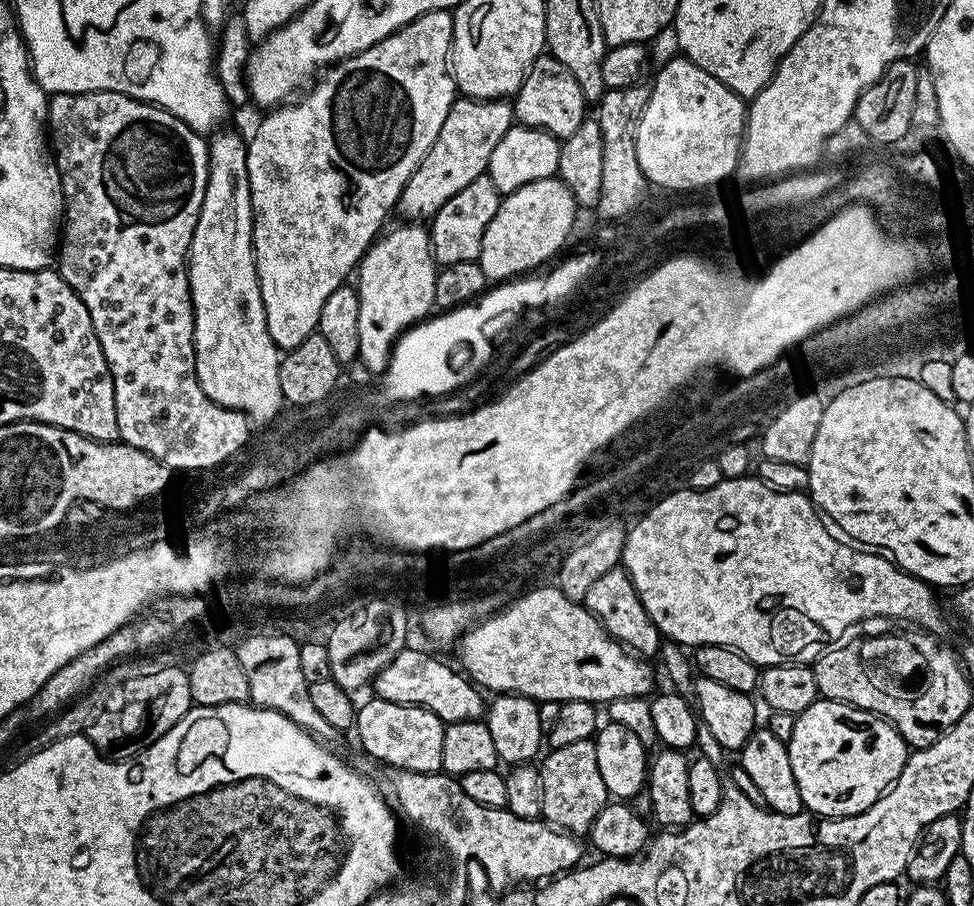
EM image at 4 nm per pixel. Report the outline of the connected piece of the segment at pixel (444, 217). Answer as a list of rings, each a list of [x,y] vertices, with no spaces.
[[[487,174],[474,178],[463,190],[458,190],[450,202],[446,202],[430,218],[428,237],[432,247],[432,258],[437,265],[443,266],[454,262],[479,261],[482,250],[482,234],[486,234],[486,226],[494,222],[494,214],[498,214],[498,206],[502,193],[490,182]]]

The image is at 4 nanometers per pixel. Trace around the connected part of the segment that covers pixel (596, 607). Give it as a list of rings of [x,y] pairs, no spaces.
[[[623,567],[606,570],[606,574],[597,578],[594,586],[590,586],[582,603],[588,613],[604,627],[605,632],[629,652],[641,658],[652,658],[659,653],[662,643],[660,631],[654,626],[650,614],[646,614],[646,606],[642,606],[642,598],[638,598],[638,590],[634,590],[634,582]]]

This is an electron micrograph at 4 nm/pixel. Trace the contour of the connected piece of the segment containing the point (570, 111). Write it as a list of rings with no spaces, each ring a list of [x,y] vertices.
[[[542,54],[530,66],[511,106],[515,123],[548,132],[561,142],[570,138],[570,134],[574,134],[574,130],[578,130],[586,118],[586,101],[574,74],[570,74],[570,70],[566,70],[566,66],[562,66],[562,62],[558,62],[551,54]]]

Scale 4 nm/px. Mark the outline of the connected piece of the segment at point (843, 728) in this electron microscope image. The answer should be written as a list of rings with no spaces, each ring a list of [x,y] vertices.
[[[823,698],[796,716],[794,734],[787,746],[804,807],[820,818],[865,812],[896,783],[910,751],[884,717],[865,708]]]

